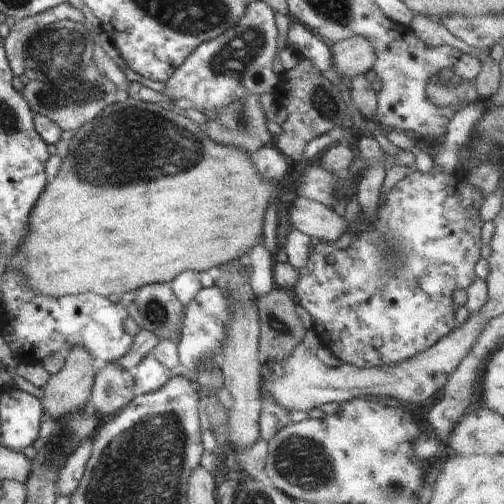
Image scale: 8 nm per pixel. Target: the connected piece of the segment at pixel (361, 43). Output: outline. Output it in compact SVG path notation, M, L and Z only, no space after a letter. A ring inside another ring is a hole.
M352 36L347 40L330 45L334 68L340 77L354 77L366 74L372 69L376 52L368 38Z

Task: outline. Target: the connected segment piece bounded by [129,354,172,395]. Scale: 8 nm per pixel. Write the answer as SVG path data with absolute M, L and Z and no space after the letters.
M152 354L144 357L138 366L130 368L129 374L133 376L135 389L139 389L142 395L156 392L172 377L172 373Z

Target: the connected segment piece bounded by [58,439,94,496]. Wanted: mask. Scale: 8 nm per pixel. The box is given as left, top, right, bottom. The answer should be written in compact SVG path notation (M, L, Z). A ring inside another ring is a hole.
M89 439L87 442L82 442L74 452L72 456L68 456L66 464L62 464L62 472L58 476L58 494L60 496L71 496L78 487L78 482L84 474L84 466L90 458L90 452L92 452L92 441Z

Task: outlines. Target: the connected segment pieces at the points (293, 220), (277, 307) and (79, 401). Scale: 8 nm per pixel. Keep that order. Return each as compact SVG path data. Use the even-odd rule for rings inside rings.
M297 197L292 202L288 212L292 229L306 234L310 239L319 239L320 242L334 244L346 232L345 212L338 212L324 204Z
M276 286L256 300L260 326L259 356L261 362L264 364L266 361L274 360L280 364L282 360L286 360L292 354L292 350L302 342L306 334L306 330L296 314L298 304L294 302L291 293Z
M74 346L72 350L65 353L66 360L60 372L50 375L48 384L42 388L44 395L40 398L44 414L50 414L52 418L60 418L68 412L76 410L84 411L86 404L90 401L93 383L95 380L94 368L92 368L92 356L82 346Z

